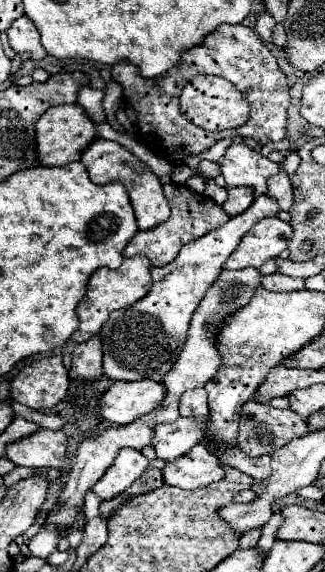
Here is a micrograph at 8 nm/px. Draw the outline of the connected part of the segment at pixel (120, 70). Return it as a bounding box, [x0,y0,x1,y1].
[112,24,290,154]

